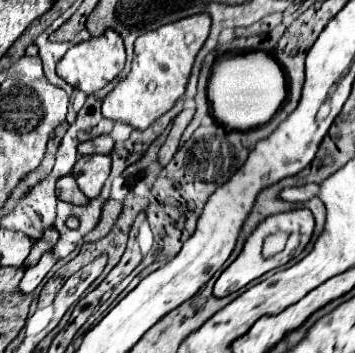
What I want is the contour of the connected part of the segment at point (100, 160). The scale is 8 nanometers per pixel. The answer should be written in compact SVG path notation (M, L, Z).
M93 154L93 156L79 156L75 166L73 166L73 178L77 180L79 190L87 198L99 196L107 176L111 170L111 158L103 154Z

